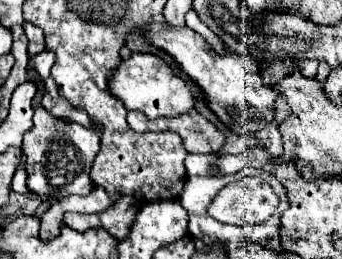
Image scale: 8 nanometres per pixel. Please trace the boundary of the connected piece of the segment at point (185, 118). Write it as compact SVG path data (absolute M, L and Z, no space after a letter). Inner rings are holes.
M138 111L128 113L128 125L138 133L174 131L184 139L190 153L218 153L226 143L226 135L200 113L188 113L172 119L150 121Z

